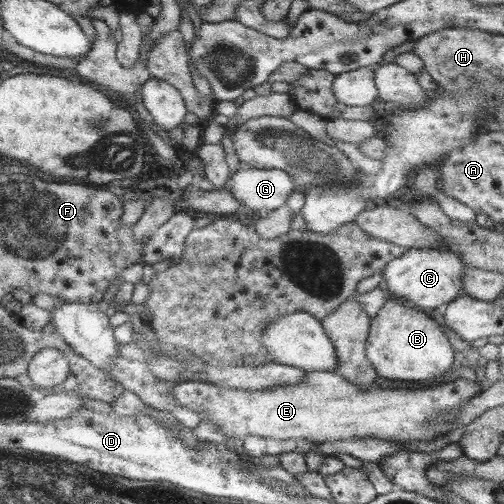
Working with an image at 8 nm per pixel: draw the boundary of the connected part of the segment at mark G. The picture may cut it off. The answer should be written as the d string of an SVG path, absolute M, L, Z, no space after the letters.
M240 166L231 170L228 186L236 200L252 217L258 210L276 210L286 205L288 196L295 189L295 181L282 169L257 169Z

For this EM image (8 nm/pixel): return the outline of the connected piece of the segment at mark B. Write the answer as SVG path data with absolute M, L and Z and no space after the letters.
M393 297L382 305L370 321L365 355L379 376L390 380L442 378L455 359L448 337L430 314Z

